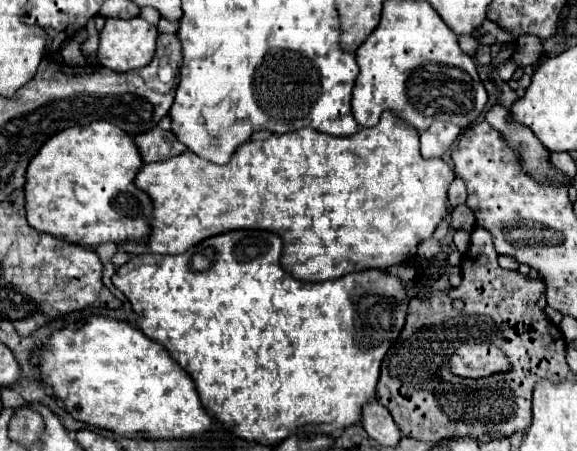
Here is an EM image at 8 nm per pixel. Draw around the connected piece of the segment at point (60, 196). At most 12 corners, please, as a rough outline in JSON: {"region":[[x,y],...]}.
{"region":[[63,129],[25,173],[27,223],[75,245],[149,235],[133,139]]}

